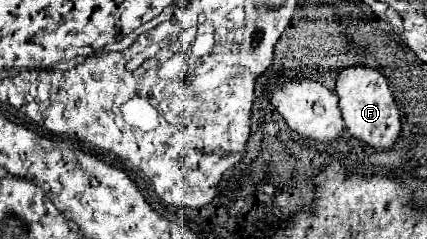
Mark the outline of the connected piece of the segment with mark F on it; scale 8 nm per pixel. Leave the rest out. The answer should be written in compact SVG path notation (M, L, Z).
M347 67L339 73L335 83L335 93L339 97L339 109L349 133L377 149L391 149L401 133L399 109L395 105L393 93L387 85L387 79L369 67Z

